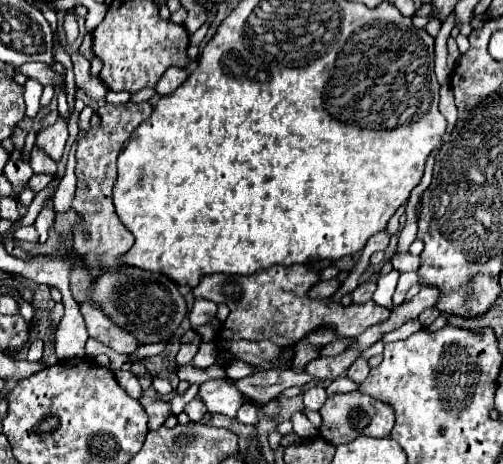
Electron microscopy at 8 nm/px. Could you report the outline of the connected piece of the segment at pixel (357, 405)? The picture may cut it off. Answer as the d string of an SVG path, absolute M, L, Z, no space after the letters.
M351 391L351 393L335 395L335 397L327 399L325 405L319 409L319 413L323 417L323 425L319 427L319 433L333 445L349 443L349 441L357 439L359 435L387 437L393 429L393 423L395 423L395 415L393 415L391 407L387 407L385 403L371 399L359 391Z

